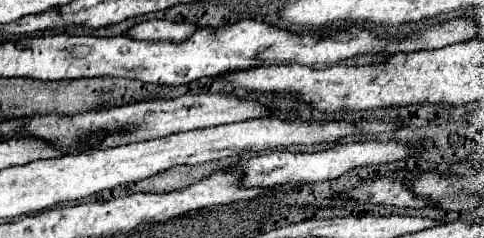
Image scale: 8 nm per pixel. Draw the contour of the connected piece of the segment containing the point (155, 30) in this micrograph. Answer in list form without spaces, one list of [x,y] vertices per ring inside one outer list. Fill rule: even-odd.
[[[145,20],[131,26],[125,36],[133,40],[145,42],[173,42],[181,44],[183,40],[191,38],[197,30],[197,24],[191,22],[171,22],[171,20]]]

